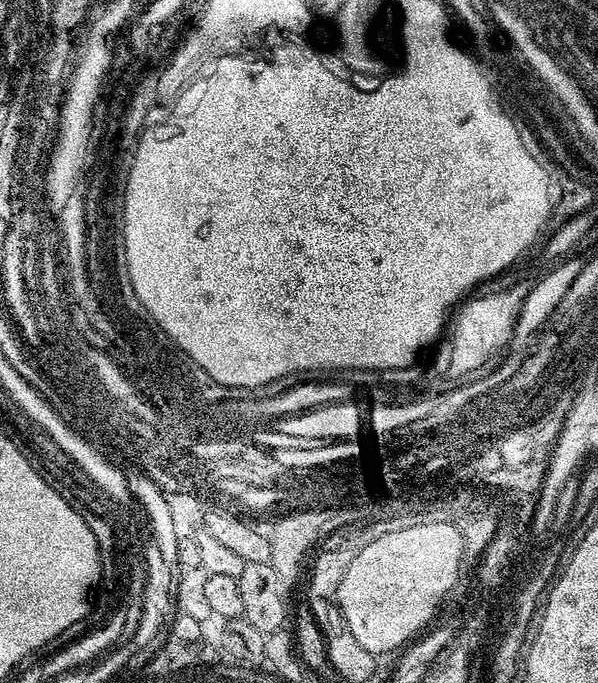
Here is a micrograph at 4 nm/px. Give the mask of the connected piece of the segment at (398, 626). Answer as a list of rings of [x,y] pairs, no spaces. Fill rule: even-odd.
[[[444,524],[417,526],[412,528],[412,532],[394,530],[394,534],[385,536],[384,542],[370,542],[369,548],[362,550],[362,555],[352,563],[352,572],[342,574],[338,590],[346,626],[350,626],[350,634],[358,638],[358,646],[377,654],[392,652],[395,648],[403,649],[405,636],[428,620],[432,604],[436,604],[436,600],[440,600],[440,592],[452,584],[452,576],[456,576],[456,560],[460,560],[460,536],[456,536],[456,531]]]

